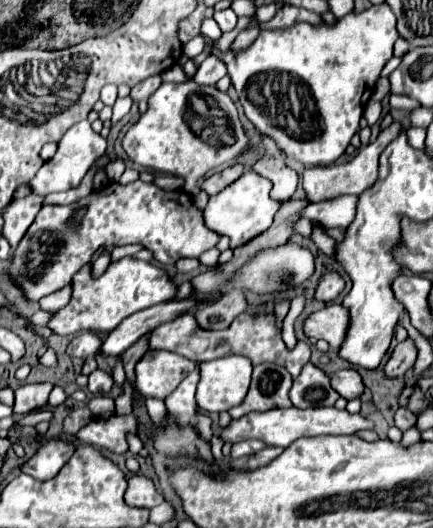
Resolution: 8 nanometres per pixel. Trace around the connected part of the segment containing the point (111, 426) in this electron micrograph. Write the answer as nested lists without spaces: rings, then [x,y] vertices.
[[[134,414],[112,416],[110,420],[92,418],[92,422],[86,424],[76,434],[76,438],[84,444],[92,444],[96,448],[124,454],[128,450],[128,442],[126,442],[128,432],[138,432],[138,420]]]

